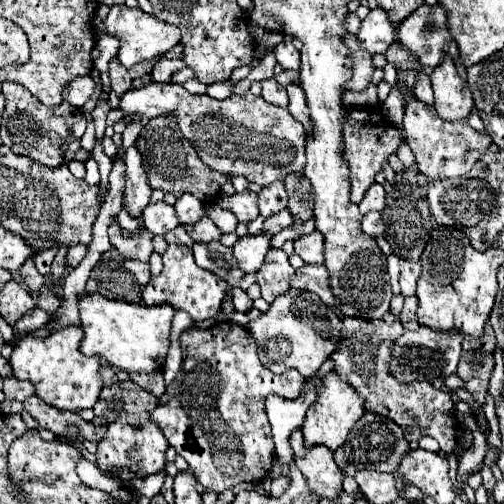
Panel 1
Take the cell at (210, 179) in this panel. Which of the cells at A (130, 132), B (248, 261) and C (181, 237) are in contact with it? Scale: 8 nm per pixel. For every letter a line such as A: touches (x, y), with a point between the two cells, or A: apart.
A: touches (139, 133)
B: apart
C: apart

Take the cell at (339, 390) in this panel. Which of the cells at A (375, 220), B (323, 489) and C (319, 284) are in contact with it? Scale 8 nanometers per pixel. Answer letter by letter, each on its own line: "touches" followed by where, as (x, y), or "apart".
A: apart
B: touches (315, 445)
C: apart

